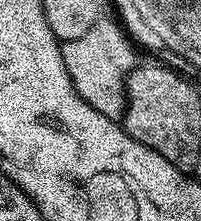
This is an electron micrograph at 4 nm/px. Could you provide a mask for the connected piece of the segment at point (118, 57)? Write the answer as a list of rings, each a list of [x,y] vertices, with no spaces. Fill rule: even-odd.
[[[103,17],[86,30],[81,37],[72,37],[62,43],[64,69],[70,74],[70,84],[92,109],[104,117],[118,121],[126,114],[126,76],[134,70],[135,44],[128,38],[117,18]]]

